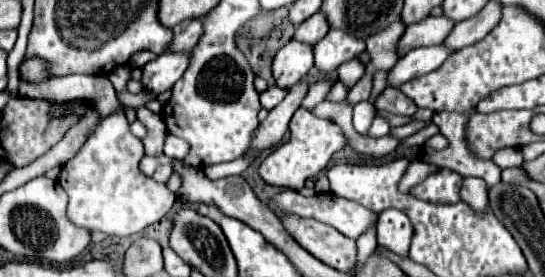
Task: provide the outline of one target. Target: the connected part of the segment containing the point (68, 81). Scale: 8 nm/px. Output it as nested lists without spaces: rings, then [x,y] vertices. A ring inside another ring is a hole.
[[[73,74],[63,77],[54,77],[42,85],[20,83],[20,97],[36,97],[44,99],[56,95],[60,102],[75,99],[86,99],[100,113],[100,121],[119,107],[117,93],[105,75]],[[102,79],[102,81],[98,81]]]

